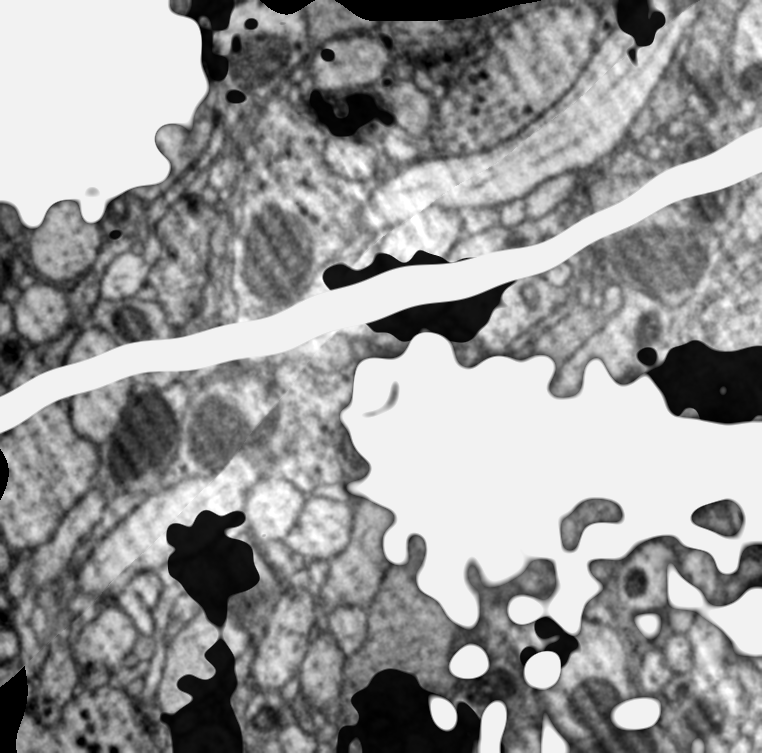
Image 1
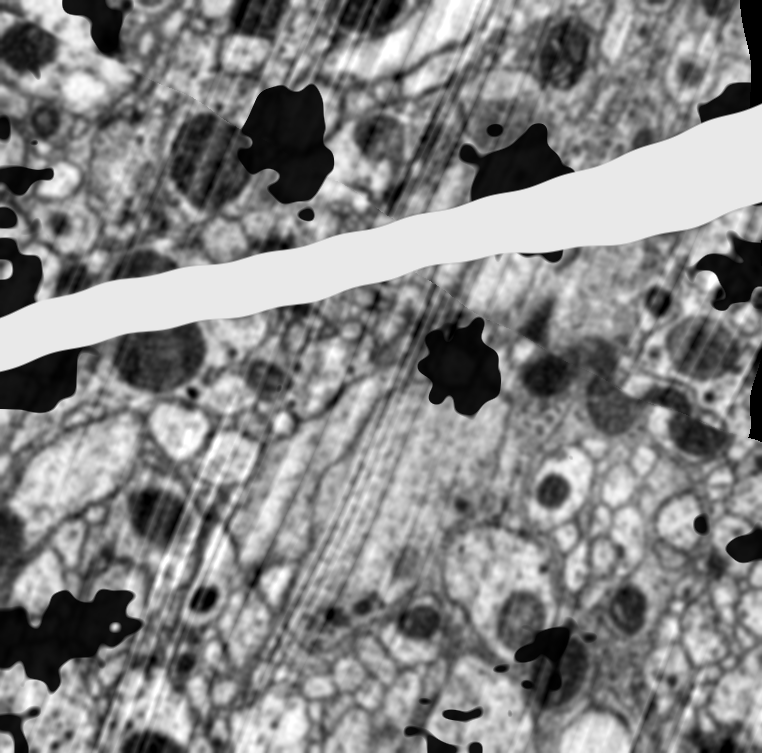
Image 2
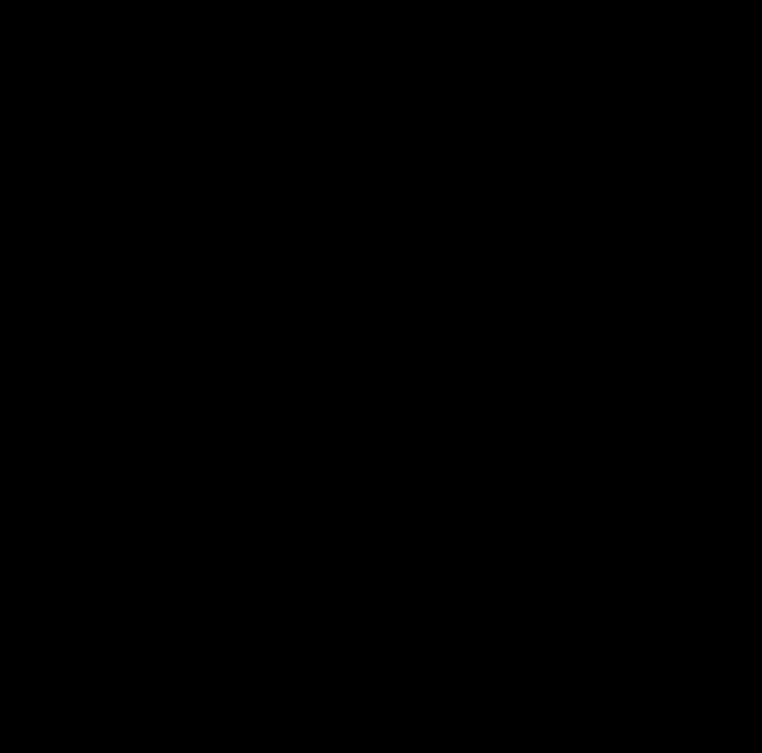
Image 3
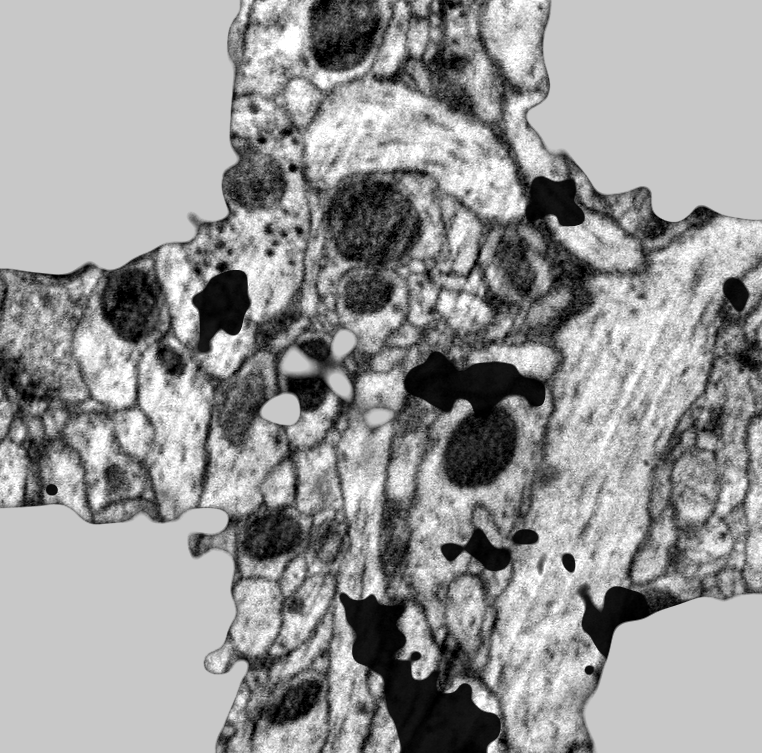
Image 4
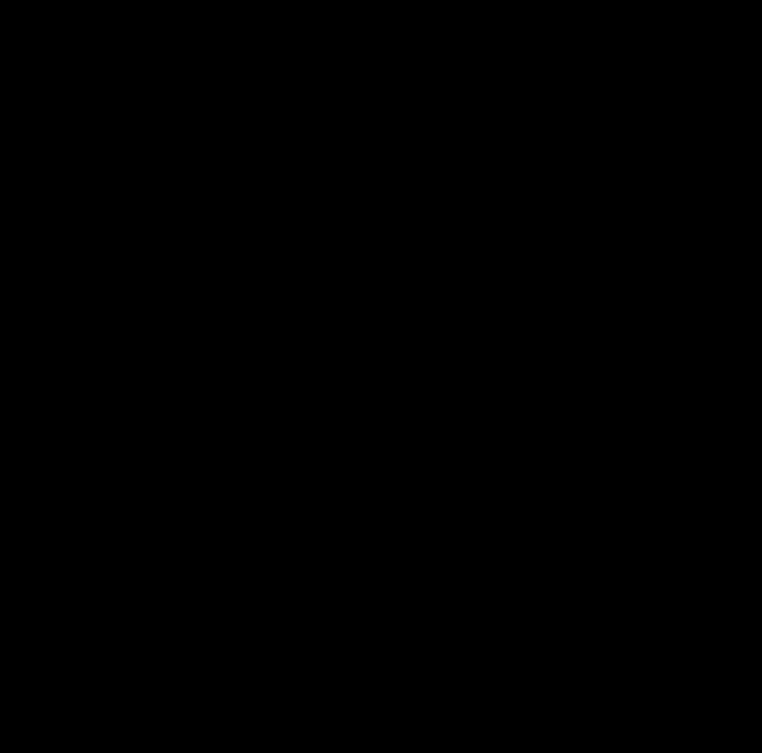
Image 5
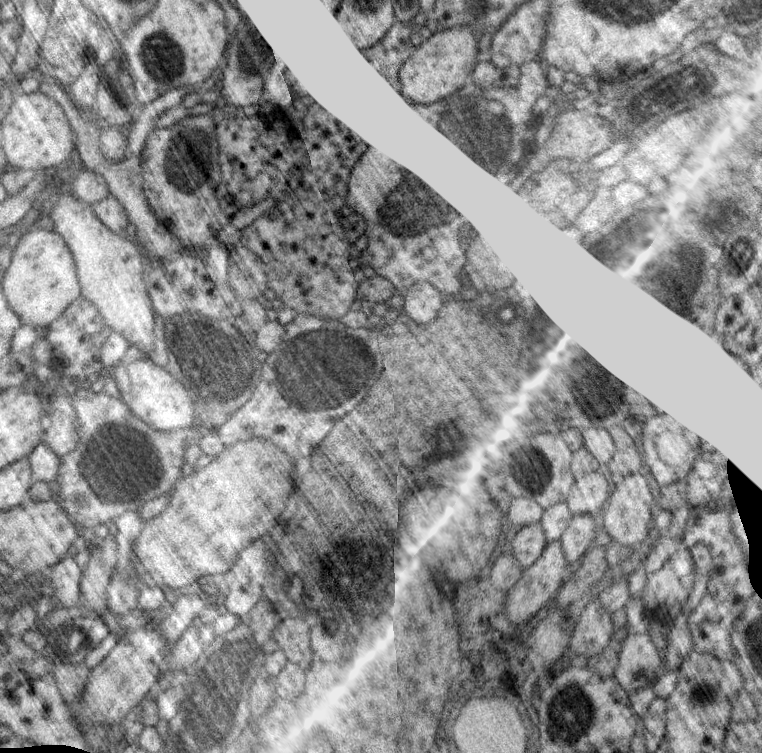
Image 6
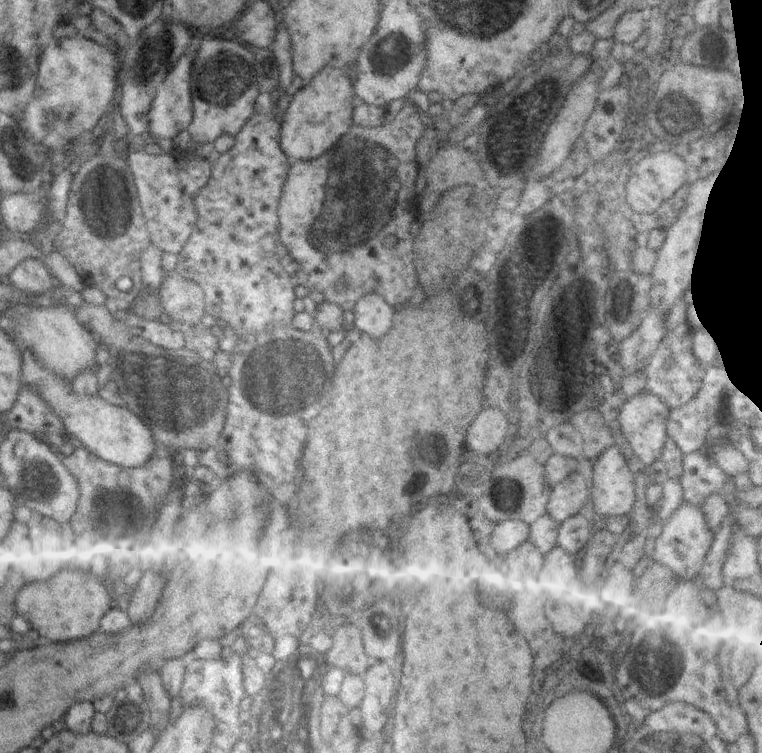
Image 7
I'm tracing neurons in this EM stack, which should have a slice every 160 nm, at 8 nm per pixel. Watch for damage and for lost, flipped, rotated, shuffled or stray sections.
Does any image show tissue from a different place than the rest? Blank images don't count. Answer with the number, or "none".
4

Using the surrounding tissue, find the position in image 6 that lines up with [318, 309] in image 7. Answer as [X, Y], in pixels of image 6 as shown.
[367, 280]

